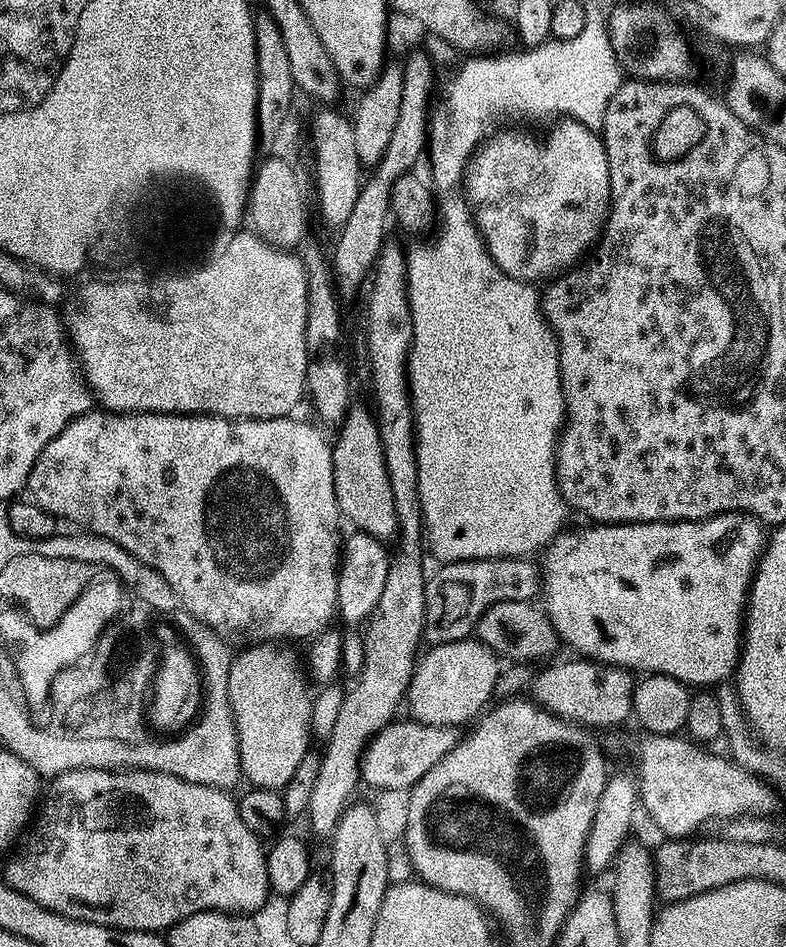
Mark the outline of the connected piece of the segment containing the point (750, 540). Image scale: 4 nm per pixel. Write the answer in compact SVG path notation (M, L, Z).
M724 512L721 516L712 516L708 520L655 520L649 524L593 523L588 527L592 528L580 528L577 532L561 531L542 552L543 607L561 641L576 651L573 653L595 660L597 664L608 664L611 668L627 668L636 674L673 676L687 686L717 686L725 683L740 663L748 589L752 586L752 575L756 573L756 565L759 564L766 547L766 528L761 520L757 516L742 512Z

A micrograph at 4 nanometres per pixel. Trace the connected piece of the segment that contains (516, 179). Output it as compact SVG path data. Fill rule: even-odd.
M564 118L553 124L556 125L541 140L536 136L531 136L528 132L497 131L476 149L464 173L462 191L467 199L469 208L472 210L476 226L480 229L480 236L484 239L484 245L488 247L488 253L494 258L496 265L506 274L510 274L510 278L515 280L525 282L544 280L543 282L551 282L557 276L563 276L599 241L600 233L604 231L604 221L608 218L612 191L610 190L610 166L606 158L603 139L593 129L586 127L585 124L578 123L576 120Z

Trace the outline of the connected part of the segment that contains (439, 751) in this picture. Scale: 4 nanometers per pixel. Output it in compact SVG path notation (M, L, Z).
M411 718L402 720L387 724L378 735L368 741L364 759L360 762L360 775L365 785L381 788L384 792L403 793L411 790L462 739L461 729L450 724L434 726L418 724Z

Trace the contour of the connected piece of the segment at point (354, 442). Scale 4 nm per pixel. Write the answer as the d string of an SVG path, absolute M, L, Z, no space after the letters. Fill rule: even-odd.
M359 402L349 407L344 421L338 426L340 437L331 441L332 469L334 470L334 494L336 505L340 508L341 517L353 525L355 531L365 532L385 542L391 541L399 533L398 514L394 510L394 494L390 491L390 474L386 474L386 454L382 446L380 431L376 425L376 417L371 407L363 408Z

